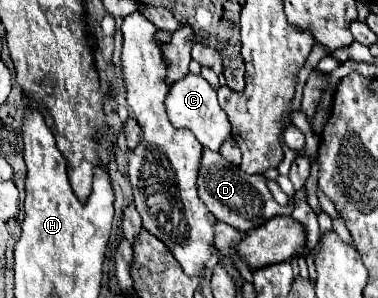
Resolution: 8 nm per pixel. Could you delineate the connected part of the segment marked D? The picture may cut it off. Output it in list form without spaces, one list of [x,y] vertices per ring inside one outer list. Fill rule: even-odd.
[[[203,149],[197,187],[199,187],[199,197],[203,199],[207,209],[219,221],[229,223],[231,227],[235,227],[241,233],[247,233],[247,231],[259,227],[261,223],[265,223],[265,217],[289,215],[293,209],[291,205],[281,207],[275,203],[275,199],[267,187],[267,179],[263,175],[251,177],[251,175],[243,173],[237,165],[227,163],[217,151],[211,151],[211,149]]]

